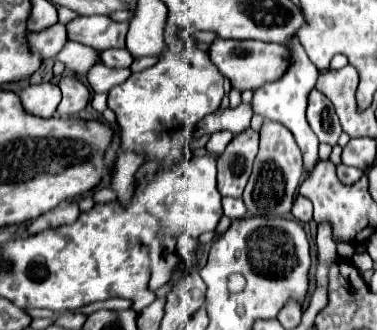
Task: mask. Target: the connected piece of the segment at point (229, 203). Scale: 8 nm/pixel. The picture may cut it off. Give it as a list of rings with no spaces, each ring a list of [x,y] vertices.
[[[223,198],[223,214],[225,216],[229,216],[231,220],[235,220],[235,218],[243,218],[245,216],[245,204],[243,204],[243,200],[241,198]]]

